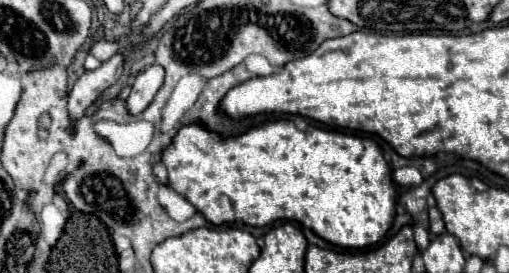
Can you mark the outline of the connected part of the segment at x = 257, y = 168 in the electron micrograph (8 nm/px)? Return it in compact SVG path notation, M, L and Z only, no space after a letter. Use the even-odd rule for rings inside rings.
M276 120L250 128L242 136L222 140L200 124L188 124L178 130L172 144L164 150L162 162L168 168L168 186L186 196L188 202L216 226L226 222L266 226L276 220L296 220L334 246L360 250L378 244L392 228L396 216L392 170L372 138L340 134L316 126L300 130L292 120Z

